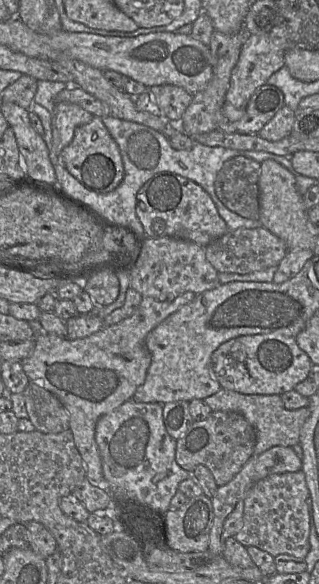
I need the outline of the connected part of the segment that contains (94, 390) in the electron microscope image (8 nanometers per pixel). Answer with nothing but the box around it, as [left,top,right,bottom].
[21,292,196,485]

